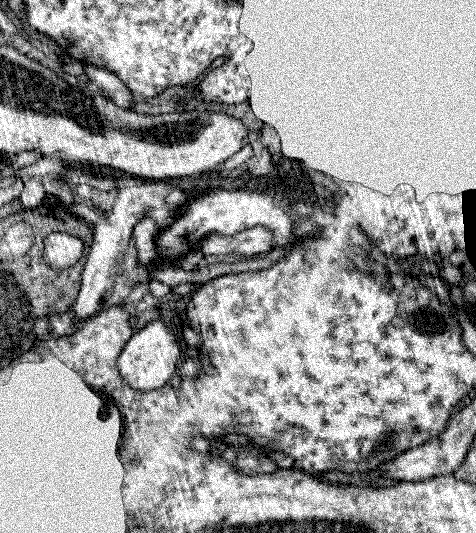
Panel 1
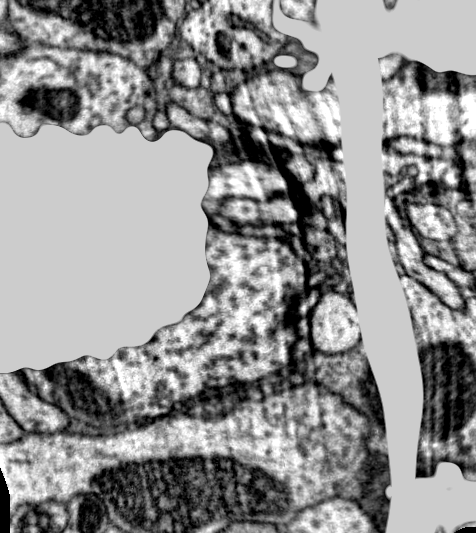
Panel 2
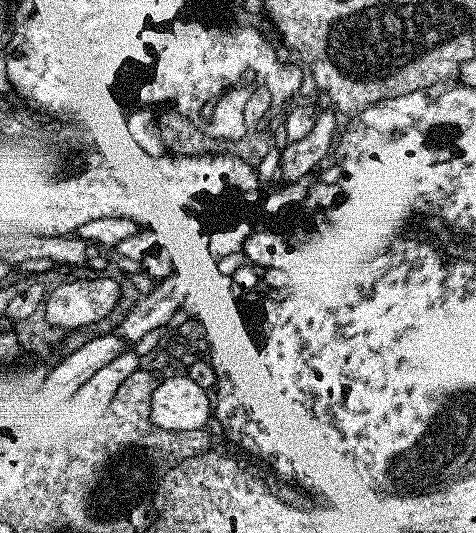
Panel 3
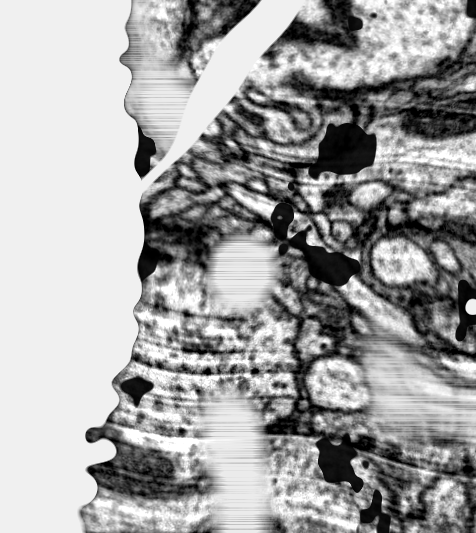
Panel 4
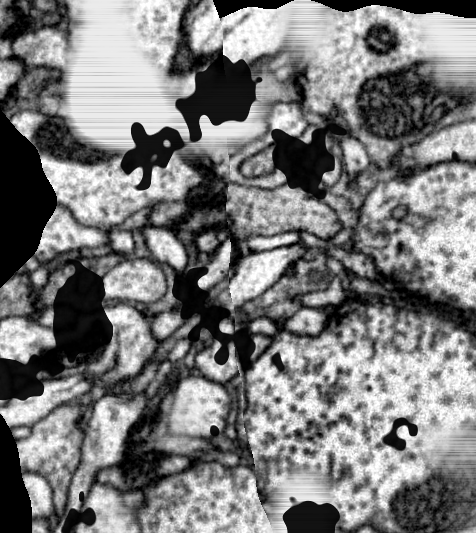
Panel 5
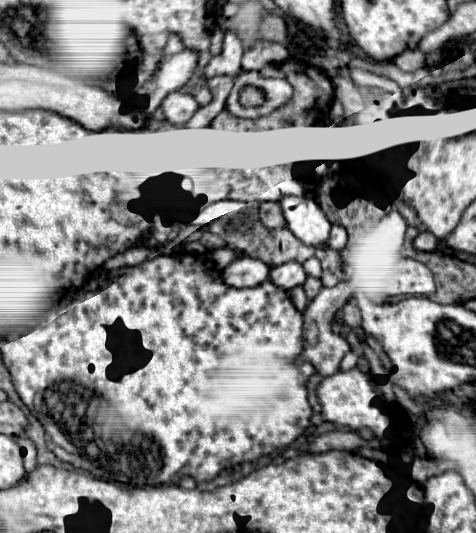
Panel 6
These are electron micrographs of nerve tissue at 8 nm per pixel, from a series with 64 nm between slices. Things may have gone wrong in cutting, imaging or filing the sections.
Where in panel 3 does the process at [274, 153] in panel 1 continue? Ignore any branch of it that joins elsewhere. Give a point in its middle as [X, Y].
[300, 159]

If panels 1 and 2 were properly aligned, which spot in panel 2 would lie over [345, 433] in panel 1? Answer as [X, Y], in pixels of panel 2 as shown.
[118, 384]

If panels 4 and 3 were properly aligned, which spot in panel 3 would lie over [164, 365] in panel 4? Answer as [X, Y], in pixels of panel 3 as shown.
[362, 355]

